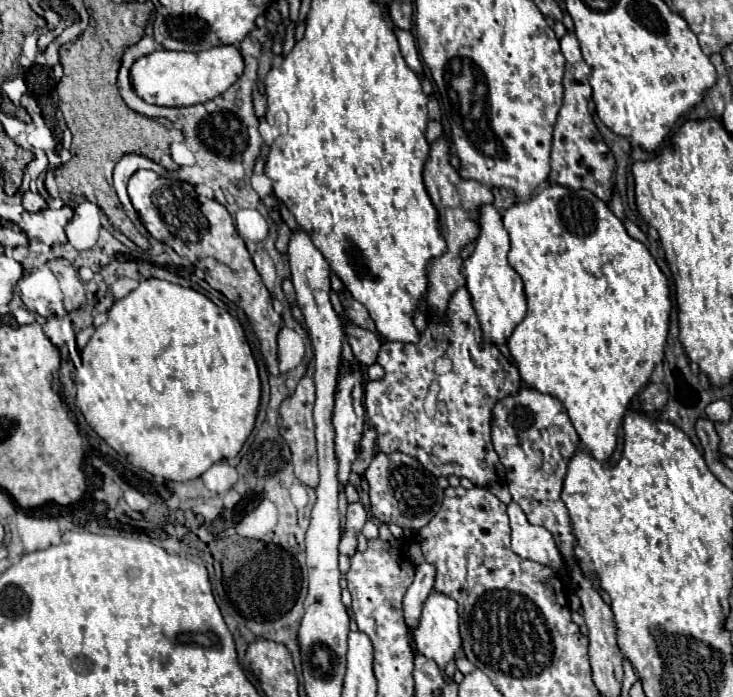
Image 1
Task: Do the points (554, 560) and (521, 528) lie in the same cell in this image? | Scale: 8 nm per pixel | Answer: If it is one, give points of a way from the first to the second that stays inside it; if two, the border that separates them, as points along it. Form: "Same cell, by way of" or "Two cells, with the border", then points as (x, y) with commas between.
Same cell, by way of (549, 547), (534, 544)

